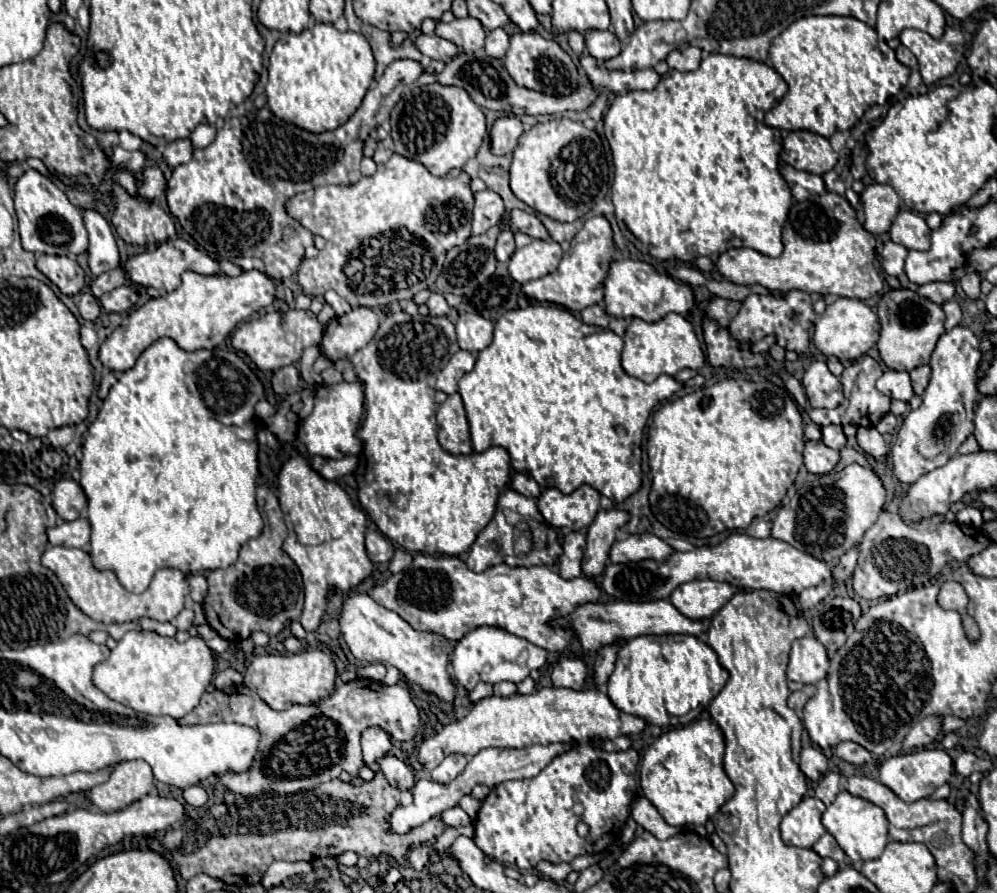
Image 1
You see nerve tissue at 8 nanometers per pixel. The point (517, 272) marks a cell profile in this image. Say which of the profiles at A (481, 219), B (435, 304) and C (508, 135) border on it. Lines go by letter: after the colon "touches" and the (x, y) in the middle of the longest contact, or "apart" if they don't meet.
A: apart
B: apart
C: apart

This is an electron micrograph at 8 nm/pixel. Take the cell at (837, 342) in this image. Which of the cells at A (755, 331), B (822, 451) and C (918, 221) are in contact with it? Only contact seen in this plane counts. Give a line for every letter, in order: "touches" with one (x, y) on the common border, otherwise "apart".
A: touches (812, 329)
B: apart
C: apart

